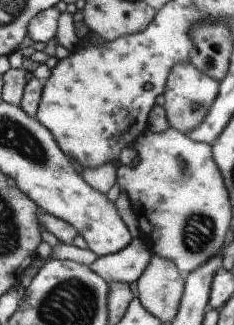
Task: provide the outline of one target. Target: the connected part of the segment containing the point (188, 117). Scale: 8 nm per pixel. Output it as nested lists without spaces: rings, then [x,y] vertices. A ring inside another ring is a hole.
[[[180,63],[174,65],[168,73],[163,96],[163,109],[168,121],[169,128],[176,129],[187,134],[194,127],[197,127],[206,116],[213,100],[218,92],[218,81],[201,73],[191,64]]]

